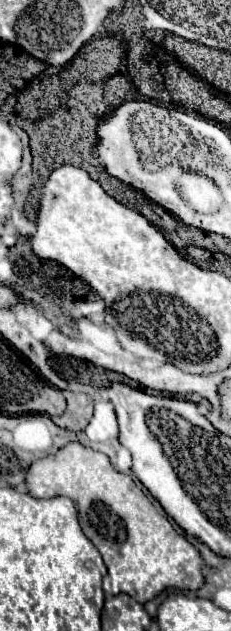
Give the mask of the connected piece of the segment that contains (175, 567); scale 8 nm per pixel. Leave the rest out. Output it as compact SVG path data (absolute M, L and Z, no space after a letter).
M71 442L57 454L33 462L27 470L27 486L35 498L67 496L75 502L81 530L101 552L107 566L109 578L104 578L102 584L106 596L125 592L145 604L167 588L193 592L205 584L201 572L205 562L199 550L157 512L131 476L111 466L105 454Z

